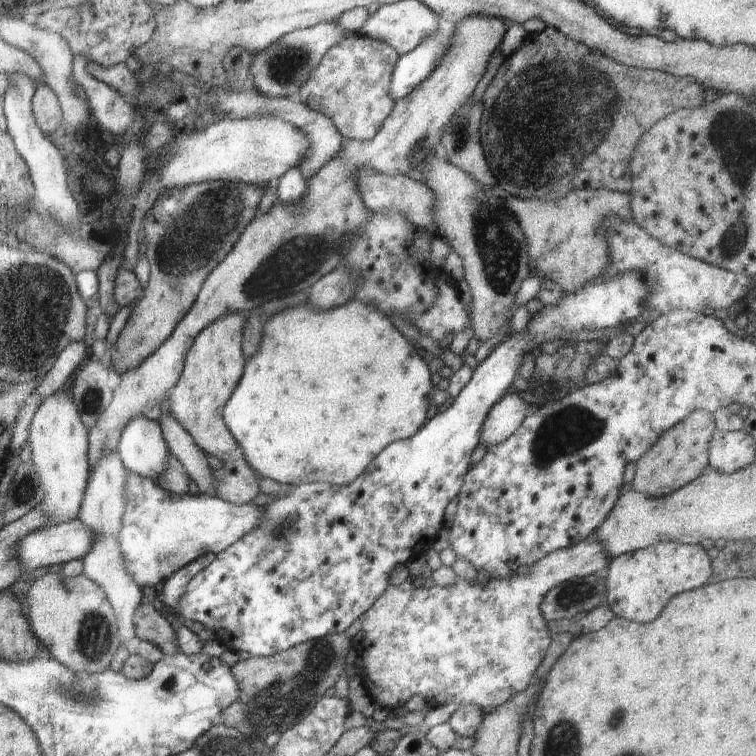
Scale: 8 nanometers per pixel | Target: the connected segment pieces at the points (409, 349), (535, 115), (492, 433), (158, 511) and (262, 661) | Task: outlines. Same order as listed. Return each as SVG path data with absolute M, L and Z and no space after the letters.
M355 298L342 306L328 310L318 310L306 302L302 306L282 310L266 322L262 330L260 346L247 359L240 382L224 405L222 416L228 432L243 450L246 462L258 476L275 480L283 486L313 482L344 486L352 484L388 444L412 438L420 430L420 427L428 420L428 408L432 404L432 398L430 398L432 387L432 374L430 374L425 354L414 348L408 339L392 325L388 317L378 309Z
M546 25L546 28L538 34L528 33L528 36L522 42L522 46L516 52L512 52L505 60L508 60L508 62L502 62L496 76L488 84L486 94L482 96L484 114L482 114L482 128L480 128L480 140L482 140L480 143L484 152L486 152L485 157L488 160L488 166L492 166L492 174L496 174L496 182L500 182L500 186L506 184L504 190L514 194L514 196L520 196L520 198L530 198L530 196L536 196L536 194L546 194L546 196L554 194L552 198L557 199L559 196L566 196L574 188L606 189L629 193L632 190L632 178L628 173L630 158L632 158L632 152L636 150L636 144L640 142L640 136L646 130L650 130L656 122L664 120L668 114L672 114L675 110L700 108L705 103L704 92L706 92L706 89L695 78L678 77L662 71L615 63L599 50L588 48L581 42L570 40L553 26Z
M518 393L504 395L488 412L480 430L480 441L488 447L504 442L518 430L530 411Z
M130 473L126 480L126 502L118 544L128 574L141 588L164 582L196 558L224 552L236 540L250 534L252 528L263 524L261 502L237 505L209 494L170 494L158 482Z
M343 631L300 643L273 657L240 659L230 667L232 676L240 682L240 698L221 714L224 724L236 728L244 736L258 738L292 728L310 714L324 691L334 685L336 677L346 672L346 656L351 644L352 638Z

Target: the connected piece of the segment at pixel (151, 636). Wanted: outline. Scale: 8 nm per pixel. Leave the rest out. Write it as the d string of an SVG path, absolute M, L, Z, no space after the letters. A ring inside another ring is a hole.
M145 602L134 615L135 633L141 641L154 643L164 654L176 654L176 632L153 606Z

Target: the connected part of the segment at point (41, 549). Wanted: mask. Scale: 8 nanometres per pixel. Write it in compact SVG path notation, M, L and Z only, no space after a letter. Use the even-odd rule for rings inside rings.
M76 517L70 522L59 525L48 525L36 532L30 532L28 536L20 539L16 544L16 557L22 562L23 568L31 571L42 566L53 566L54 564L66 564L71 560L80 560L90 552L94 544L94 534L90 528L86 528L80 518Z

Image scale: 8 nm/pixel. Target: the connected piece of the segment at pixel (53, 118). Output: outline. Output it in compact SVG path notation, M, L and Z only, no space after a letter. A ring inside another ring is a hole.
M38 85L33 96L36 124L45 135L50 135L63 124L63 112L56 93L48 85Z

